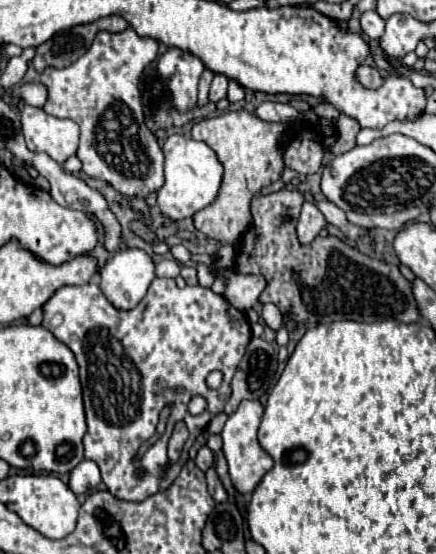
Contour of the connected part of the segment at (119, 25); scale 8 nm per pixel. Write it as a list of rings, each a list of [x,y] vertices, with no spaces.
[[[107,16],[91,24],[73,26],[61,34],[55,34],[45,44],[37,46],[33,66],[37,68],[37,72],[41,72],[45,66],[55,66],[55,68],[69,66],[89,50],[97,32],[105,30],[115,34],[115,32],[123,32],[125,28],[127,28],[127,22],[121,16]]]

